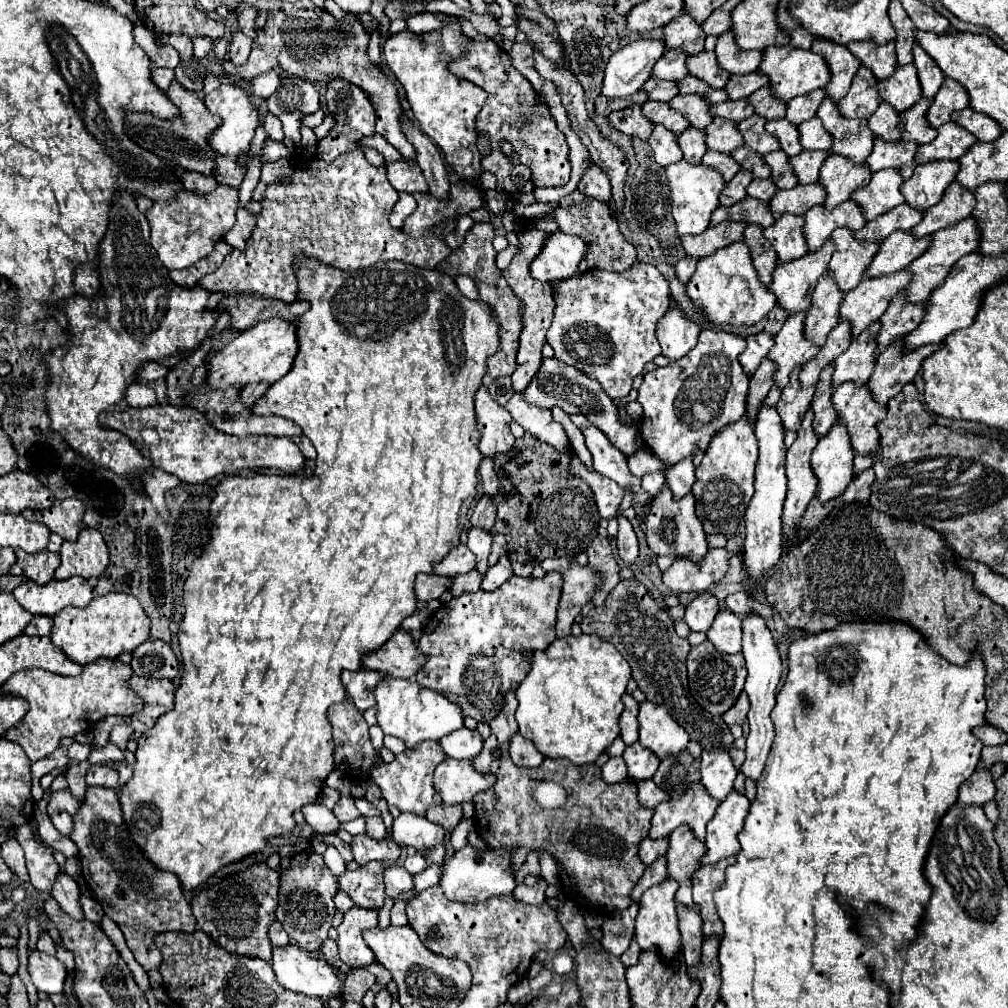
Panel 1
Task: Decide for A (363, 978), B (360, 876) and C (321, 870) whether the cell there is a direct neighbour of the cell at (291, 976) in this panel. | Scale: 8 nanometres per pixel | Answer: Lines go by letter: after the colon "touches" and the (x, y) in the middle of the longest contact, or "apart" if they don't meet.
A: touches (341, 990)
B: apart
C: touches (300, 947)

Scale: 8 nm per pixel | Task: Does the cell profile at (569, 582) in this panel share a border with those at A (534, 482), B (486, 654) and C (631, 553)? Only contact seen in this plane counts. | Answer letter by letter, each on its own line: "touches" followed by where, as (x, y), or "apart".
A: touches (566, 556)
B: touches (558, 601)
C: apart

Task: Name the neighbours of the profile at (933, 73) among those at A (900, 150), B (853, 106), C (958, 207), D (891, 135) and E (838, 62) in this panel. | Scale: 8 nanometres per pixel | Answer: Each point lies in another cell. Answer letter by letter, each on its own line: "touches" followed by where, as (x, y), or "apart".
A: apart
B: apart
C: apart
D: apart
E: apart

